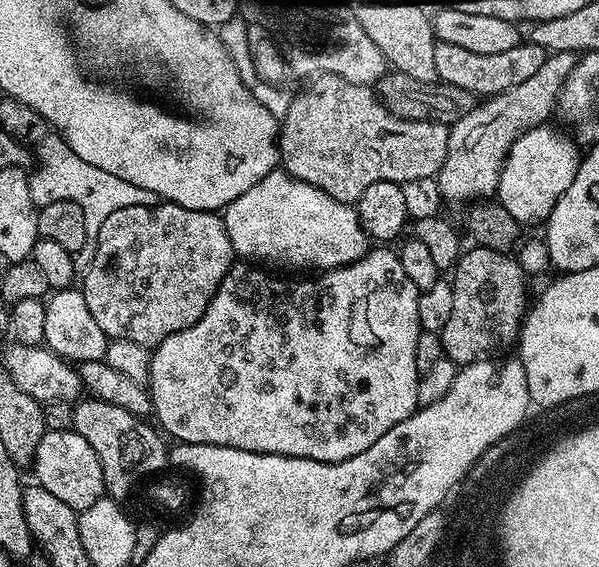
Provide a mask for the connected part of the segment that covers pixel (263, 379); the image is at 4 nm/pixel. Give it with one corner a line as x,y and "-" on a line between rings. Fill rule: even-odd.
378,245
367,250
355,263
343,267
333,267
330,271
315,274
315,279
302,279
299,283
289,283
286,279
273,279
262,271
249,271
235,265
220,281
208,309
188,329
164,337
164,341
153,348
150,356
150,378
148,390
153,418
158,418
157,426
171,440
179,443
211,443
217,447
231,447
254,451
258,455
287,455
293,459
311,459
321,463
339,463
364,453
368,445
380,441
388,429
400,425
418,410
418,377
420,369
416,365
416,341
420,334
418,325
419,289
408,281
404,265
400,265
393,250
385,251

